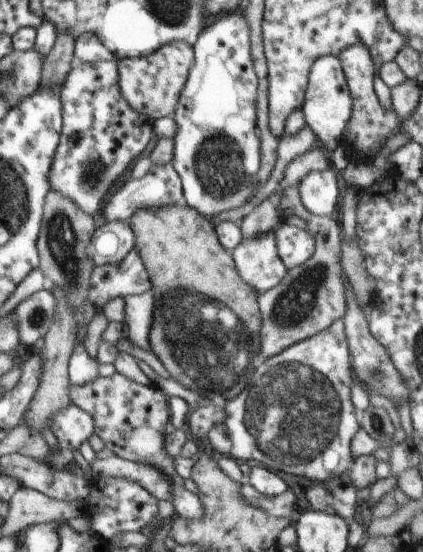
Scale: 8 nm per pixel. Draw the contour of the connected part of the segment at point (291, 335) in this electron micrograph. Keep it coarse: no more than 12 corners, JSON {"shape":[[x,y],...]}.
{"shape":[[296,185],[285,216],[315,240],[305,263],[257,295],[266,358],[326,330],[347,309],[338,216],[310,213]]}

